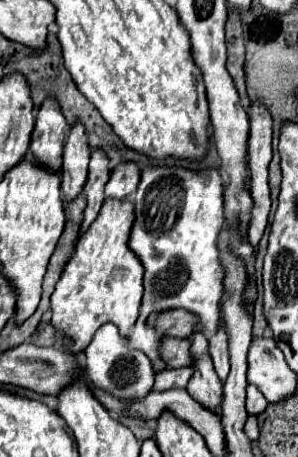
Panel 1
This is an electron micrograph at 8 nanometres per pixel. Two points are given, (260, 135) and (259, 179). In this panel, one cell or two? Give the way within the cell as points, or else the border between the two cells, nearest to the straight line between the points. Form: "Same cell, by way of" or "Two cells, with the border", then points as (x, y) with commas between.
Same cell, by way of (254, 154)

